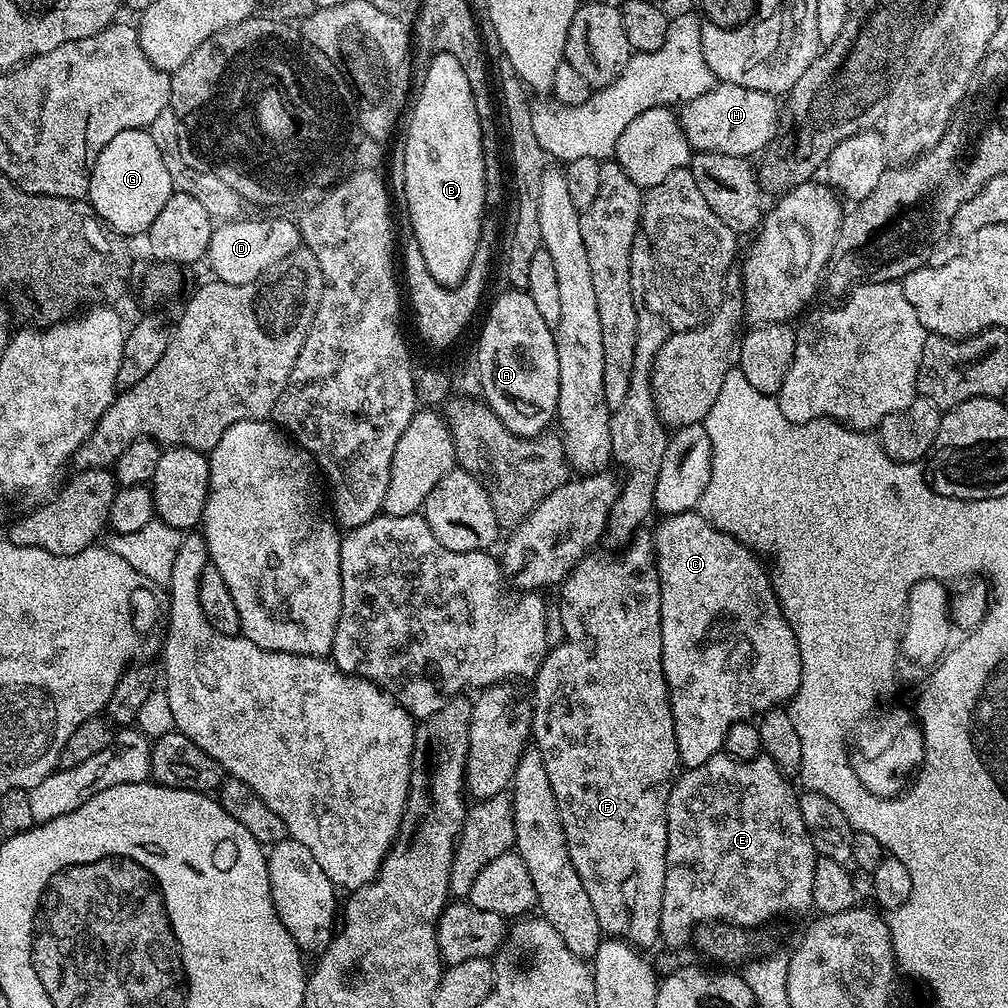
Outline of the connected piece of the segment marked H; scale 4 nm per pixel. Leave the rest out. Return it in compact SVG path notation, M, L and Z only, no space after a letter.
M720 82L706 94L686 102L679 109L678 115L688 144L696 152L717 152L752 158L763 153L769 142L776 139L782 112L777 97L768 92Z

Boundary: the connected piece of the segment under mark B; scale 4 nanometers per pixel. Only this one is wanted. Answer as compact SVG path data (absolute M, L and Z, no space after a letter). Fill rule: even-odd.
M438 52L429 60L432 61L424 72L424 81L421 84L419 81L407 117L408 137L402 140L406 152L406 180L402 200L408 203L408 220L412 223L410 236L421 246L422 258L426 258L430 274L443 288L455 288L464 281L470 270L470 262L480 241L480 223L486 215L482 130L478 110L474 106L474 94L458 58L454 58L454 54Z

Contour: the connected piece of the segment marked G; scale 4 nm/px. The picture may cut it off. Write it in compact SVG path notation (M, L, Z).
M143 128L122 130L102 146L102 154L98 154L98 162L94 162L94 170L90 174L90 190L86 197L97 216L125 238L133 238L139 234L147 233L148 227L158 218L162 206L172 197L174 189L170 182L170 173L166 170L166 162L162 162L162 154L154 143L151 131Z

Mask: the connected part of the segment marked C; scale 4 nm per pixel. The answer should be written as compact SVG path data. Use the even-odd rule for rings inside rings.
M693 510L693 511L690 511L690 512L683 512L683 513L682 513L682 514L674 514L674 515L673 515L673 516L664 516L664 517L663 517L663 519L661 519L661 521L662 521L662 522L661 522L661 524L660 524L660 525L658 525L658 526L657 526L657 528L656 528L656 532L655 532L655 531L654 531L654 543L655 543L655 545L656 545L656 569L657 569L657 570L658 570L658 574L659 574L659 575L660 575L660 621L661 621L661 622L662 622L662 670L663 670L663 671L664 671L664 677L665 677L665 678L666 678L666 682L667 682L667 683L668 683L668 697L669 697L669 698L670 698L670 706L671 706L671 707L672 707L672 717L673 717L673 718L674 718L674 738L675 738L675 739L676 739L676 741L677 741L677 742L678 742L678 754L679 754L679 755L680 755L680 762L681 762L681 765L683 765L683 767L684 767L684 768L685 768L685 769L689 769L689 768L693 768L693 767L694 767L694 766L702 766L702 765L703 765L703 764L705 764L705 763L706 763L706 761L708 761L708 760L709 760L709 759L710 759L710 757L711 757L711 756L714 756L714 755L717 755L717 753L719 753L719 752L720 752L720 751L721 751L721 749L723 749L723 747L724 747L724 739L725 739L725 738L726 738L726 736L727 736L727 731L728 731L728 730L730 730L730 728L731 728L731 727L732 727L732 726L734 726L734 724L735 724L735 723L738 723L738 722L740 722L740 721L747 721L747 720L748 720L748 719L749 719L749 717L751 717L751 716L752 716L752 715L750 715L750 714L751 714L751 712L756 712L756 713L755 713L755 714L763 714L763 713L765 713L765 712L768 712L768 711L770 711L770 709L771 709L771 708L779 708L779 707L781 707L781 706L784 706L784 705L787 705L787 704L788 704L788 703L789 703L789 701L791 701L791 699L792 699L792 696L793 696L793 695L794 695L794 694L795 694L795 693L796 693L796 691L797 691L797 690L798 690L798 686L799 686L799 685L800 685L800 679L801 679L801 678L802 678L802 658L801 658L801 657L800 657L800 655L799 655L799 654L798 654L798 642L797 642L797 641L796 641L796 639L795 639L795 638L794 638L794 630L793 630L793 629L792 629L792 627L791 627L791 626L789 626L789 624L788 624L788 619L787 619L787 618L786 618L786 617L785 617L785 616L784 616L784 615L783 615L783 614L782 614L782 610L781 610L781 609L780 609L780 603L779 603L779 602L778 602L778 598L777 598L777 597L776 597L776 591L774 591L774 589L773 589L773 588L772 588L772 577L771 577L771 575L770 575L770 572L769 572L769 569L768 569L768 568L767 568L767 567L766 567L766 564L765 564L765 561L764 561L764 560L763 560L763 559L761 559L761 557L760 557L760 556L759 556L759 555L757 555L757 553L755 553L755 552L753 552L753 551L752 551L752 549L751 549L751 548L747 548L747 546L746 546L746 545L745 545L745 544L744 544L744 543L743 543L743 542L742 542L742 541L741 541L741 540L735 540L735 538L733 538L733 536L731 536L731 535L730 535L730 534L726 534L726 533L725 533L725 532L719 532L719 530L718 530L718 529L716 529L716 528L712 528L712 527L711 527L711 526L710 526L710 522L706 522L706 518L702 518L702 517L701 517L701 516L700 516L700 514L699 514L699 511L696 511L696 510Z

